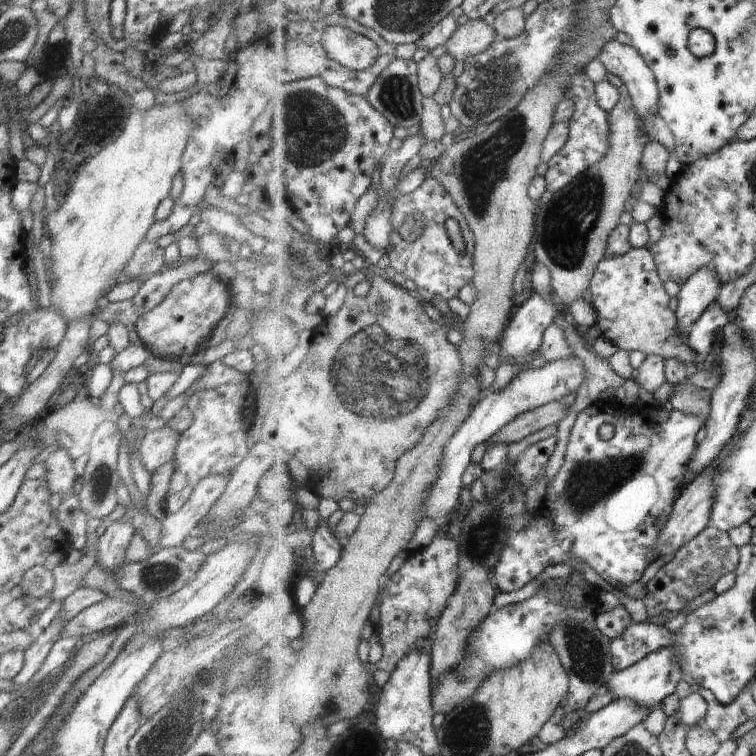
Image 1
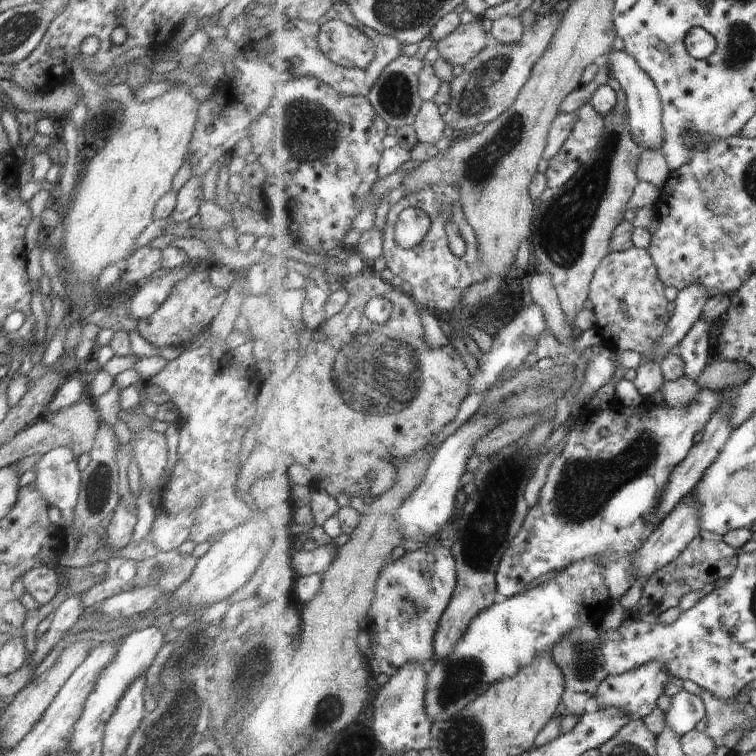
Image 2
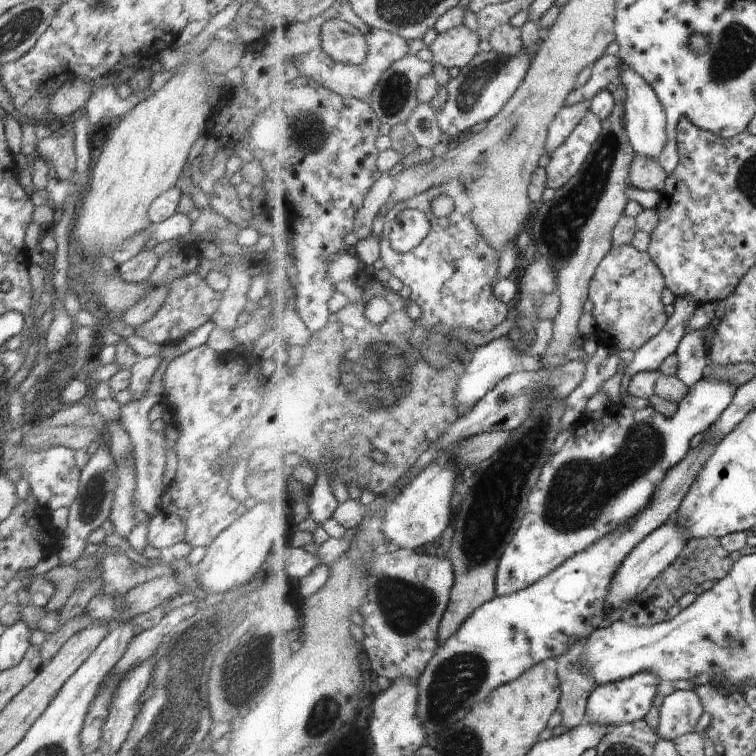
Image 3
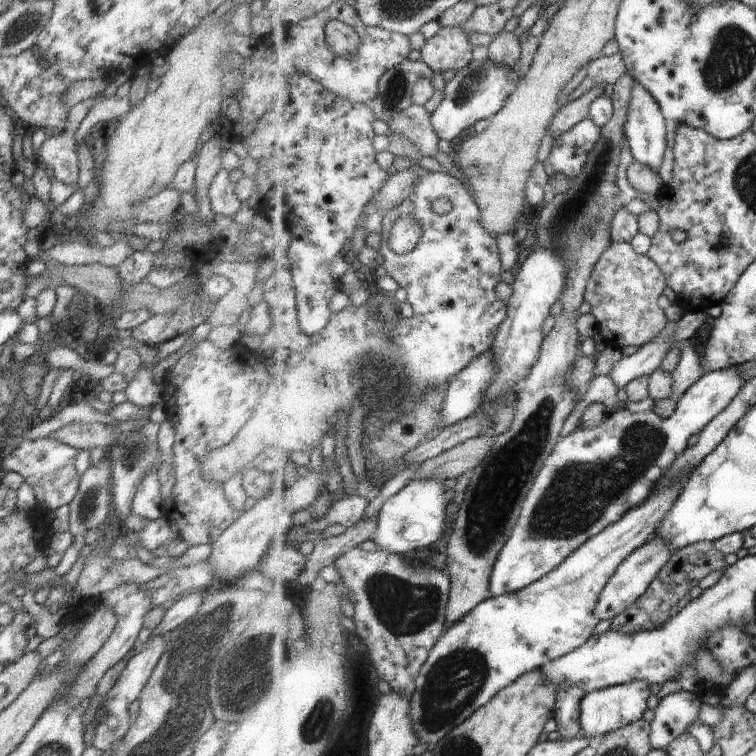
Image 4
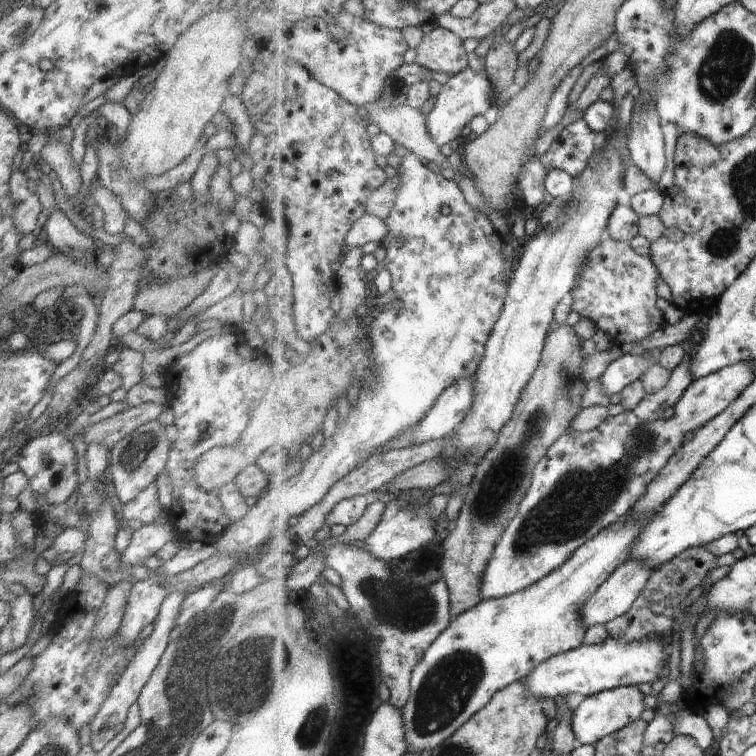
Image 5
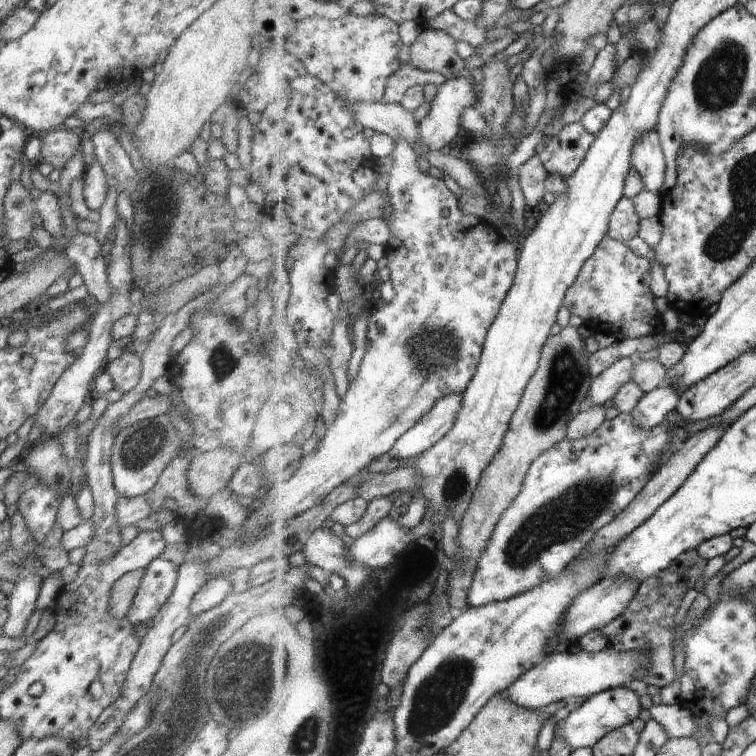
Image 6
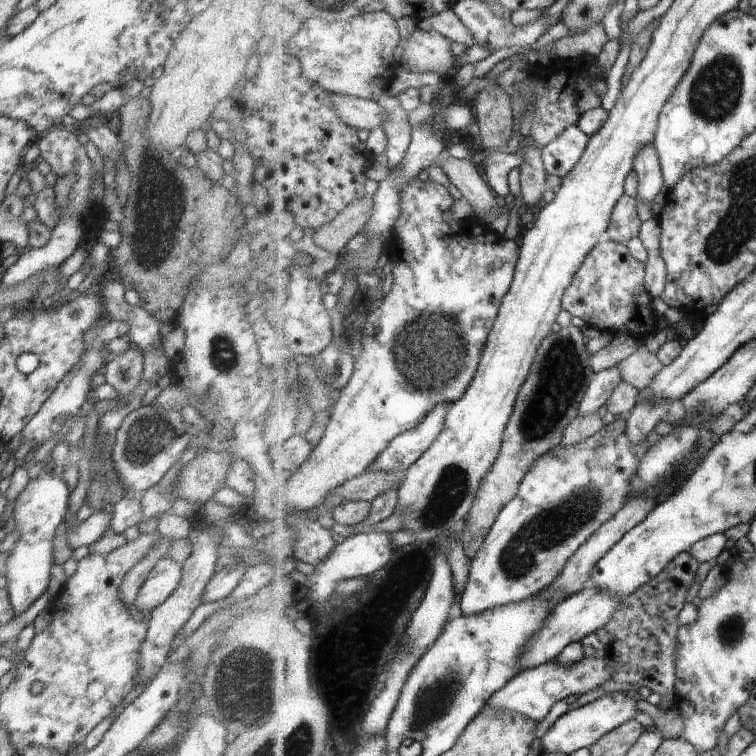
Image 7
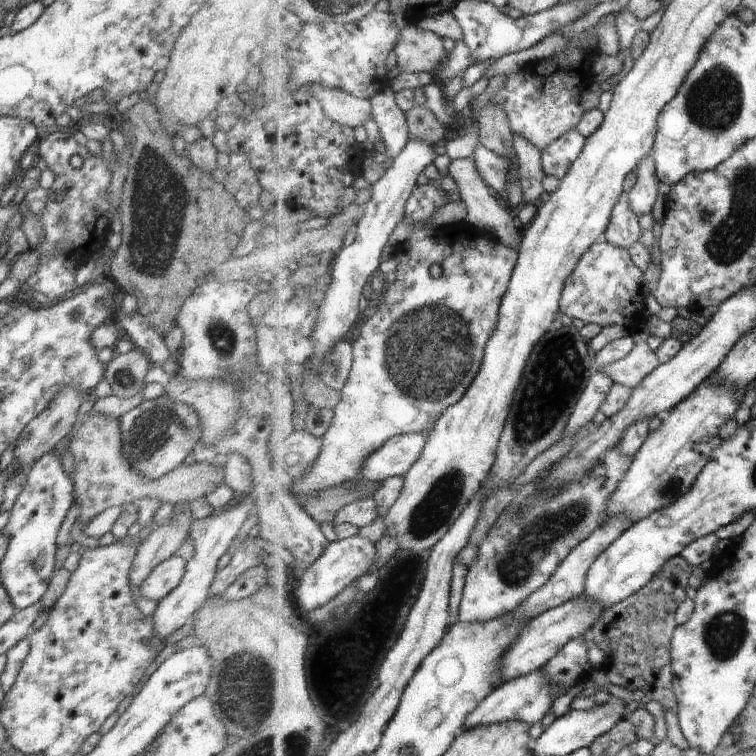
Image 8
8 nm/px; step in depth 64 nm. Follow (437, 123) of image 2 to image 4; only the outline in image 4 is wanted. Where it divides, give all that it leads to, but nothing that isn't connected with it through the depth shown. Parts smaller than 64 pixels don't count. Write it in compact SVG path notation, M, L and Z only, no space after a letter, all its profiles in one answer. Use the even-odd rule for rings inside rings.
M412 105L407 111L396 114L397 118L388 122L390 133L396 132L404 135L410 140L413 146L415 146L422 155L434 155L440 148L440 135L434 128L433 114L428 112L428 108L424 105Z

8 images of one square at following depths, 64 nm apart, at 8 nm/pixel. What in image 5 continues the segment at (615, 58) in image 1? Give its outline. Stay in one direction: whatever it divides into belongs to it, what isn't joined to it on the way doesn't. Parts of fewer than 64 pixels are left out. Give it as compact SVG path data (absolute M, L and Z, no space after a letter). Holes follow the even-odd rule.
M657 105L632 114L629 150L632 163L636 163L656 184L661 181L667 167L667 140L663 118Z

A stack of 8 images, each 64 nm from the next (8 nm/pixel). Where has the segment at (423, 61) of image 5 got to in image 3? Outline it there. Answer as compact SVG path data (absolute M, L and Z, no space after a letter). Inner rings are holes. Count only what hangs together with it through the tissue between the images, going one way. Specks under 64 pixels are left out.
M460 25L451 31L439 33L429 47L433 52L434 62L445 67L463 69L479 56L482 39L477 30Z

